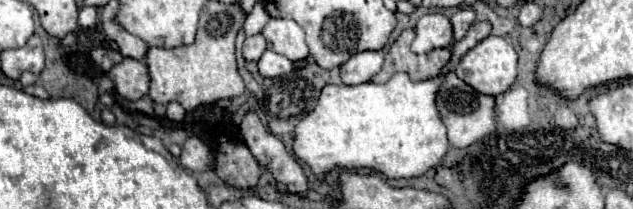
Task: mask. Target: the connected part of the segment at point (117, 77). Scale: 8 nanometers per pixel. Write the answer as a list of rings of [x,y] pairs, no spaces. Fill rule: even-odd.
[[[124,58],[108,72],[108,76],[114,82],[116,92],[126,100],[140,100],[144,94],[148,94],[148,68],[140,60]]]

